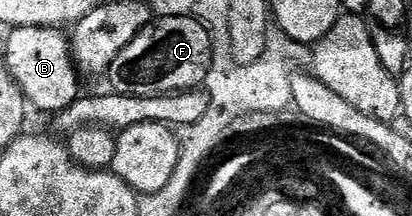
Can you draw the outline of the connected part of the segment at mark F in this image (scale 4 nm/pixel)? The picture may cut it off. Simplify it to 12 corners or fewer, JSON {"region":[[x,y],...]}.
{"region":[[193,16],[144,26],[112,61],[109,88],[163,97],[197,89],[210,30]]}

